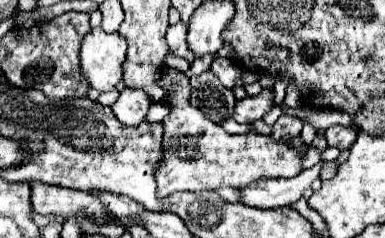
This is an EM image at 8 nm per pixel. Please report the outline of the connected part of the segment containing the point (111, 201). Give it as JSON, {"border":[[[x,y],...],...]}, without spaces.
{"border":[[[92,190],[90,194],[98,196],[100,202],[102,202],[106,208],[110,208],[112,214],[116,214],[116,216],[120,216],[120,218],[130,218],[130,216],[136,216],[138,212],[144,210],[138,202],[134,202],[134,200],[130,200],[130,198],[124,198],[124,196],[116,196],[116,194],[102,192],[102,190]]]}

